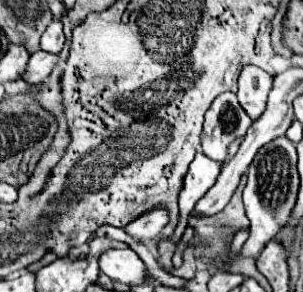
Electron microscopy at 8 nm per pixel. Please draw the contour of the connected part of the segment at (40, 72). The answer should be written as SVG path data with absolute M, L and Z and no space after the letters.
M38 50L38 52L34 52L30 56L28 68L22 74L22 78L28 80L28 82L32 82L32 84L44 82L48 78L48 74L54 70L54 66L58 64L58 60L60 60L60 54L48 54L44 50Z

